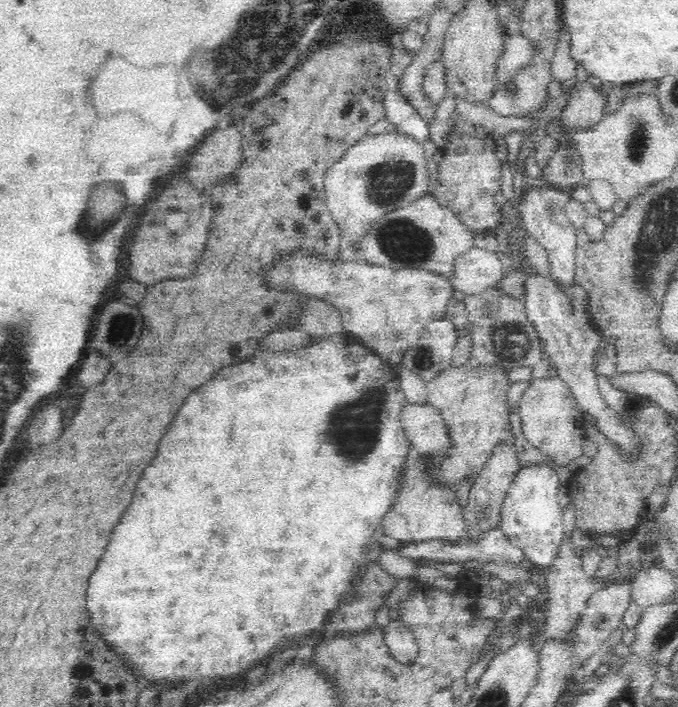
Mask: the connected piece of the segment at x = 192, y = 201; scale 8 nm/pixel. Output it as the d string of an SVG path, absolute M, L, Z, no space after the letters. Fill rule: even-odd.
M172 176L162 192L144 208L128 252L126 270L130 278L148 286L160 280L174 278L178 282L191 278L201 262L212 222L213 204L209 192L190 186L186 178Z

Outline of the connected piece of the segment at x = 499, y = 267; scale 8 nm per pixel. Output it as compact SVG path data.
M472 247L456 256L449 281L464 295L481 294L503 278L506 263L502 253Z

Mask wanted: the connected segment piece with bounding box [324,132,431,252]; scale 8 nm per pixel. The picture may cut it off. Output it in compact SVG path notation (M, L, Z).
M398 132L384 133L377 135L364 135L352 148L348 147L346 154L342 154L342 160L336 162L324 178L326 186L326 204L332 213L334 220L338 223L342 235L349 241L350 249L353 252L356 238L360 238L361 232L366 232L370 224L378 216L384 216L396 208L408 206L410 202L422 198L430 191L430 173L428 172L428 160L424 157L423 145L416 142L414 138Z

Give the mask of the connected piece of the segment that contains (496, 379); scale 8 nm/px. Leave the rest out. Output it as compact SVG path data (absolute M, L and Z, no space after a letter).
M471 360L460 366L451 364L427 382L427 402L440 411L452 441L452 446L445 452L445 458L439 466L438 482L444 486L456 485L456 488L463 479L473 482L498 442L515 442L508 415L509 386L508 371L503 366Z

